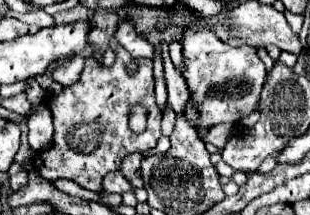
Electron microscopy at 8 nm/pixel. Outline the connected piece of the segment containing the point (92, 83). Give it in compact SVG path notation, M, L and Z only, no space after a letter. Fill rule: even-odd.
M115 47L115 63L111 67L105 67L103 63L87 57L85 59L85 67L81 71L81 77L77 83L63 87L59 95L51 95L47 99L47 105L53 113L53 125L55 125L55 133L53 133L53 141L47 149L35 153L33 157L33 165L37 169L39 175L43 175L43 179L47 181L57 181L57 179L71 179L75 183L79 183L81 187L89 189L89 191L103 191L101 181L109 171L117 171L121 161L133 153L133 151L149 151L157 145L159 137L161 137L161 117L163 113L159 111L159 107L155 105L155 79L153 79L153 61L151 59L133 59L123 47ZM129 61L137 61L139 69L129 75L127 73L127 63ZM133 105L143 105L149 109L149 117L147 117L147 129L137 135L129 129L129 109Z

